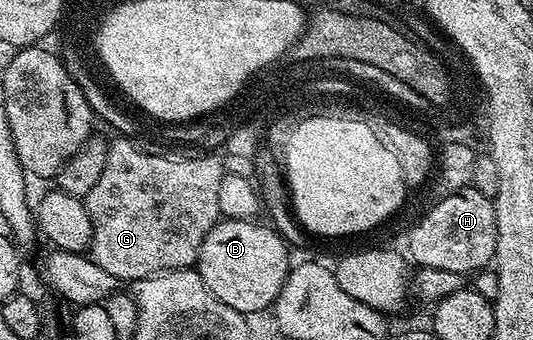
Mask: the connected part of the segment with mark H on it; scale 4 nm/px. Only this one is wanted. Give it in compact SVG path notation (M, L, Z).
M478 190L464 192L445 200L419 229L416 228L412 237L411 263L422 268L475 274L495 261L497 242L496 212L492 200L486 194L478 194Z

